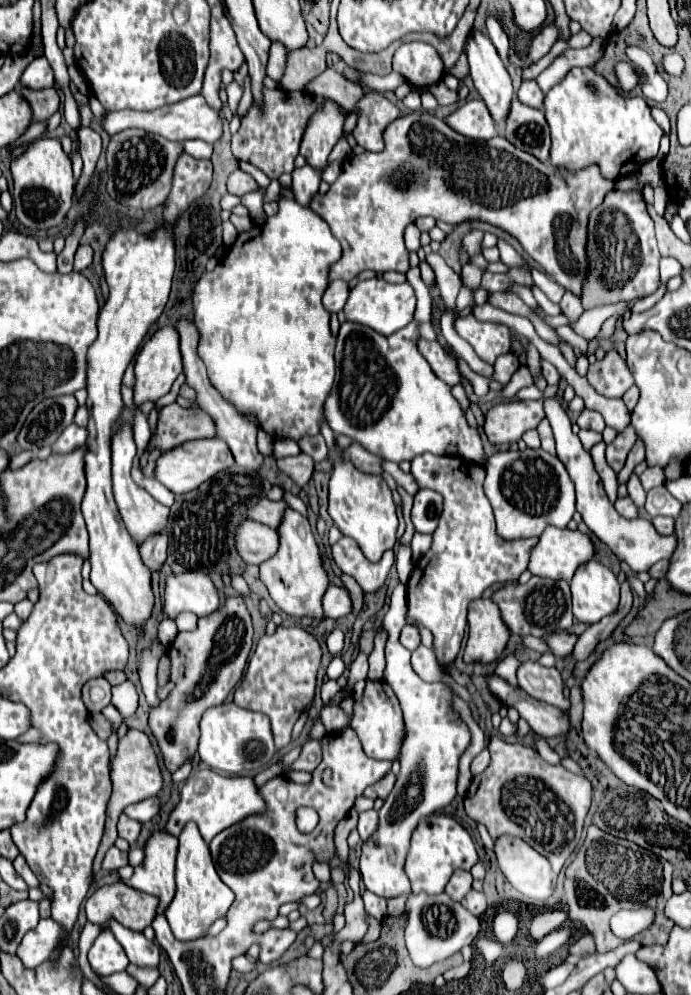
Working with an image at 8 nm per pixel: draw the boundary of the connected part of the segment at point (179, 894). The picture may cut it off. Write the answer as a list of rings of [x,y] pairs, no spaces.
[[[186,824],[186,830],[180,834],[178,856],[176,856],[176,896],[166,908],[164,916],[174,930],[176,938],[182,942],[204,938],[214,920],[226,916],[228,908],[234,902],[234,892],[220,880],[214,870],[208,844],[202,840],[196,824]]]

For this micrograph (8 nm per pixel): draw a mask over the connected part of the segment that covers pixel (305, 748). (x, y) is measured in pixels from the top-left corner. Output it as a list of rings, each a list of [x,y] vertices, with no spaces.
[[[308,740],[302,746],[301,754],[292,765],[294,771],[312,772],[322,760],[321,740]]]

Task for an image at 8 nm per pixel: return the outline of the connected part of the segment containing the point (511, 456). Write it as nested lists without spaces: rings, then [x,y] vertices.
[[[506,450],[490,456],[486,462],[484,494],[494,508],[498,536],[504,540],[540,536],[546,526],[566,528],[576,512],[574,484],[564,464],[544,450]]]

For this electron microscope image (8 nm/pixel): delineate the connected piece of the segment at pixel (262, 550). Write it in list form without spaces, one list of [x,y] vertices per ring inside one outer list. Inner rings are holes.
[[[246,520],[246,524],[238,528],[238,552],[248,564],[262,564],[278,552],[278,546],[278,530],[268,528],[266,524]]]

